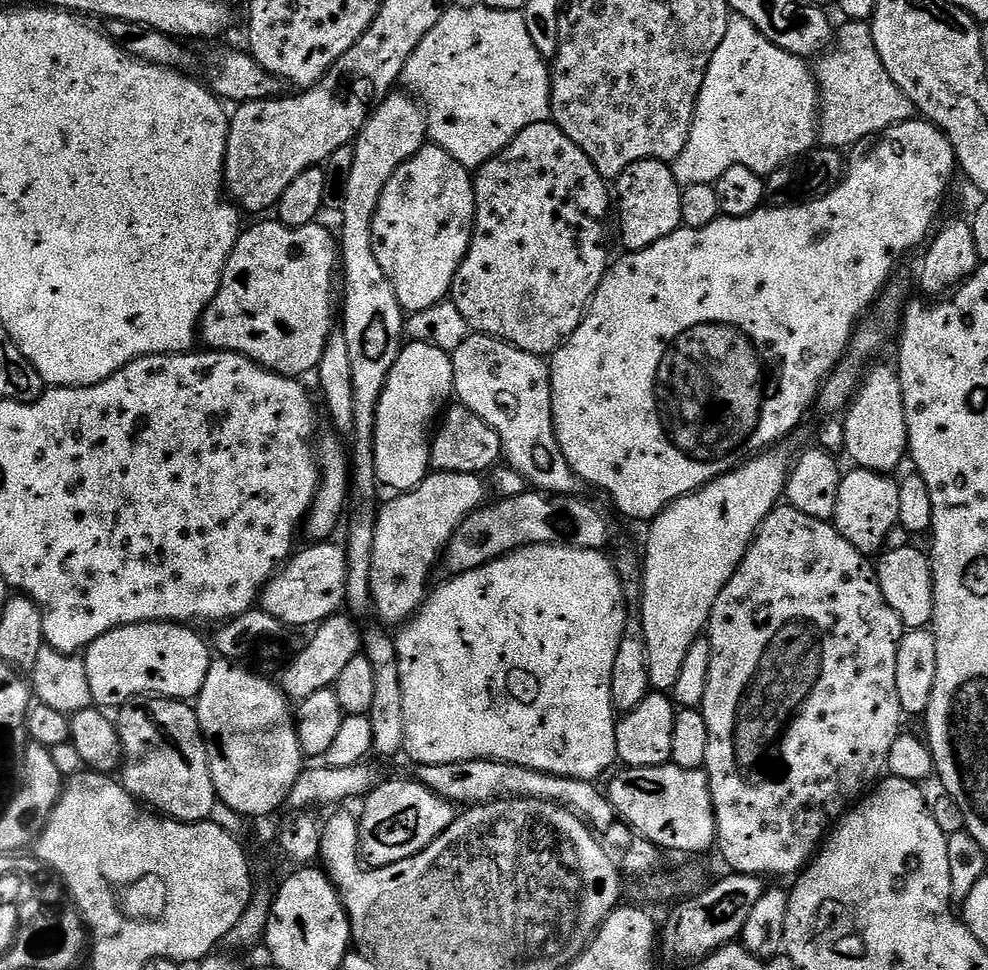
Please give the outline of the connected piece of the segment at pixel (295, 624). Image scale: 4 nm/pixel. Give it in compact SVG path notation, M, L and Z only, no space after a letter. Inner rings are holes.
M312 542L309 548L304 548L295 553L277 571L264 586L264 591L260 593L258 601L259 607L266 614L270 614L270 618L277 620L281 626L288 624L292 628L308 628L319 626L325 620L331 620L345 607L346 601L346 574L348 573L348 550L343 543L332 544L333 542Z

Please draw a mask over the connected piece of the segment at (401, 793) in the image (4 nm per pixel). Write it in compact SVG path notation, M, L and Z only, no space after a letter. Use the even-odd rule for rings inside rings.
M415 778L377 783L363 797L362 804L364 809L358 812L360 855L363 863L373 868L390 866L418 854L441 836L454 819L453 805L438 798Z

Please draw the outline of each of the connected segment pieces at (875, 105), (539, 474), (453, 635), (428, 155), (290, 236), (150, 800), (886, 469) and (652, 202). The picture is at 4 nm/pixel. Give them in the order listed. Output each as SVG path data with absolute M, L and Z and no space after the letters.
M862 20L841 23L834 36L834 43L829 51L819 57L815 65L814 75L820 98L818 109L818 140L823 147L844 150L847 144L856 144L867 136L875 137L903 120L911 120L914 109L910 101L898 90L898 86L886 74L882 66L882 58L878 58L878 50L874 46L871 23Z
M470 334L457 349L450 352L452 365L454 366L454 396L464 407L469 408L474 414L478 414L478 418L482 418L482 422L486 422L498 434L500 439L500 451L503 459L514 470L518 470L518 474L522 474L522 478L526 478L526 482L538 492L547 492L554 496L574 496L581 491L582 482L574 474L574 470L570 466L570 462L566 462L566 458L562 454L562 450L558 446L558 438L554 430L554 422L552 421L552 373L549 365L545 363L539 356L535 356L532 352L523 352L521 348L515 348L513 344L507 344L505 340L496 340L492 336L481 336L479 334Z
M529 544L527 548L517 548L515 552L509 552L507 556L500 557L499 560L492 560L489 564L483 564L480 568L475 568L469 572L464 572L461 576L445 579L445 584L441 588L433 587L427 593L426 599L415 616L407 621L399 629L400 633L395 633L396 653L398 654L398 674L402 682L402 710L404 711L404 747L403 751L408 752L412 760L416 760L417 765L441 764L442 762L466 762L467 760L501 760L507 764L517 764L523 768L533 768L539 772L549 772L555 776L569 776L572 780L599 781L599 776L607 770L613 763L617 763L616 755L616 725L618 723L618 713L612 706L610 698L610 678L614 674L614 658L618 658L618 646L624 637L624 629L630 619L627 612L626 601L624 599L624 585L620 575L616 572L616 565L611 559L604 557L603 551L594 548L567 548L557 544Z
M428 142L418 150L386 182L382 190L382 198L378 202L378 210L372 223L372 245L374 258L378 258L378 266L382 266L382 274L390 278L390 286L394 286L394 294L398 298L405 313L411 314L427 310L435 304L449 299L452 283L462 266L472 241L472 227L476 225L476 186L474 176L446 150Z
M279 219L264 220L261 224L256 224L253 228L245 227L241 231L238 242L234 246L234 250L230 254L230 258L224 267L224 273L220 279L218 286L218 294L214 294L214 298L206 306L204 315L200 317L200 326L198 336L201 341L205 340L209 349L218 352L237 352L246 358L253 360L255 364L260 364L264 368L268 368L272 372L277 372L279 376L290 376L293 378L304 378L304 375L315 373L316 368L320 364L322 358L322 350L326 348L326 342L332 331L335 322L338 320L338 308L332 305L332 287L338 284L338 240L335 235L332 236L326 229L320 225L320 222L313 222L306 226L298 226L297 228L288 228L280 223Z
M164 696L137 698L121 707L115 713L116 732L120 735L122 767L118 779L125 790L139 800L141 805L151 811L168 817L169 820L181 820L187 824L197 824L212 815L216 799L216 787L210 774L208 745L196 717L196 709L183 700L167 700Z
M876 364L865 376L863 373L862 379L847 405L847 412L848 416L843 417L844 429L846 430L844 452L853 460L851 463L857 468L865 468L871 472L895 473L895 468L908 456L908 431L904 417L902 386L897 369L895 367L887 368L884 364Z
M662 160L634 162L614 180L614 212L620 215L620 240L628 252L654 246L662 238L681 227L682 185L676 181L671 167Z

